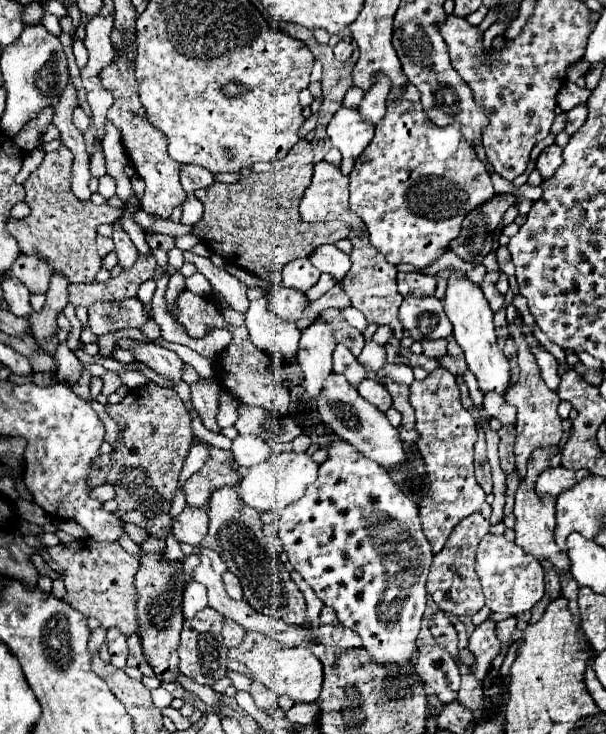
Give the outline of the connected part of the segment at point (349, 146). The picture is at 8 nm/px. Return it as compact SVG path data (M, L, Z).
M342 106L334 114L326 130L328 130L328 138L332 140L332 146L336 146L342 152L340 172L350 174L356 158L362 154L362 150L372 140L374 126L364 124L362 118L358 116L358 110Z

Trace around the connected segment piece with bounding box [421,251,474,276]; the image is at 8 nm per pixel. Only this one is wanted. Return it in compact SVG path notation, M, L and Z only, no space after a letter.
M449 251L444 253L432 265L423 268L421 272L430 276L436 276L439 272L444 271L445 268L451 267L466 272L474 267L474 263L472 261L465 262L453 251Z

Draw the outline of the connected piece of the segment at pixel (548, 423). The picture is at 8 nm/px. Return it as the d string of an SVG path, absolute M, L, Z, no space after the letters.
M518 312L518 316L508 322L508 332L510 332L510 338L514 340L514 344L518 346L518 366L520 366L520 378L514 386L510 386L510 390L504 394L506 402L516 406L516 446L514 446L514 456L516 456L516 474L520 476L520 480L524 478L526 474L526 464L530 462L532 458L532 452L536 448L554 448L560 438L562 438L562 418L558 416L558 404L560 404L560 398L556 392L552 392L546 382L542 380L542 374L540 374L540 368L536 364L536 358L534 354L530 352L530 346L526 342L526 336L522 332L522 316Z

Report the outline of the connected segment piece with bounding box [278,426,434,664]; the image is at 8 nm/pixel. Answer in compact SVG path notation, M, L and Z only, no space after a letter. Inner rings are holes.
M326 426L326 438L330 440L330 444L326 446L326 454L328 458L320 464L320 470L318 470L318 478L314 484L310 484L306 488L306 494L290 504L288 508L282 510L280 514L280 520L278 520L278 536L284 544L284 550L288 554L288 562L292 564L292 568L304 578L306 584L312 586L312 590L316 592L316 596L330 608L336 610L338 614L338 620L340 624L344 624L346 628L352 628L356 634L360 634L362 638L362 646L368 650L368 654L374 656L376 662L380 664L404 664L406 660L410 660L414 656L414 650L416 650L416 636L418 636L418 630L420 630L420 620L422 620L422 614L424 614L424 606L426 606L426 576L428 576L428 568L432 564L432 548L420 528L420 520L418 520L418 506L404 496L404 492L390 480L388 472L378 466L376 462L368 460L368 458L362 458L358 456L358 452L354 450L354 446L346 444L342 438L338 438L338 434L334 434L334 430L330 430L330 426Z

